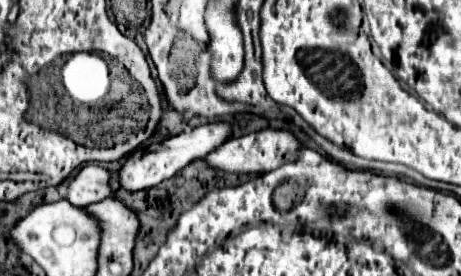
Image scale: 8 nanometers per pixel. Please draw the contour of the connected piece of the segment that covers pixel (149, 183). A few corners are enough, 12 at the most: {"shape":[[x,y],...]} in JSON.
{"shape":[[224,122],[138,148],[118,172],[128,192],[172,178],[224,144]]}

